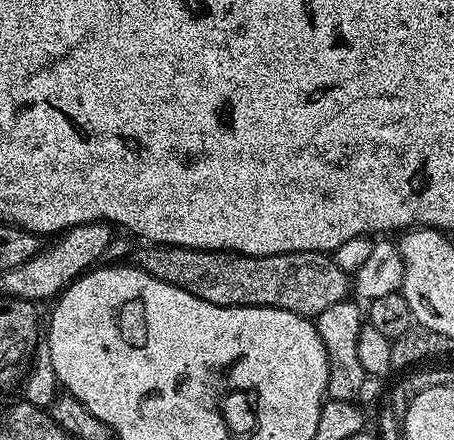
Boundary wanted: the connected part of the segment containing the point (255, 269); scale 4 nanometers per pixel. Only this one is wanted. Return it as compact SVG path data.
M147 243L146 245L136 246L133 263L134 266L139 267L145 273L157 277L157 281L165 281L177 289L185 289L185 293L193 293L193 297L201 297L201 301L209 301L218 307L276 307L277 309L292 311L298 315L314 317L320 315L325 309L329 309L329 305L337 305L341 300L348 298L349 295L348 272L342 271L335 264L334 258L322 251L281 251L278 255L240 255L234 251L202 251L192 247L169 245L168 243Z

